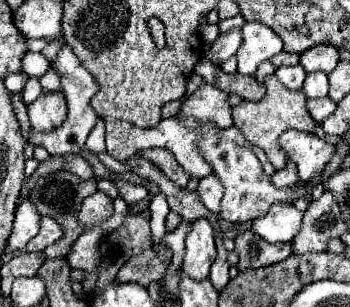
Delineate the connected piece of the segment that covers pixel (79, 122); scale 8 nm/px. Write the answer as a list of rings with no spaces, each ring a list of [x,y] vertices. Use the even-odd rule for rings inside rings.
[[[63,45],[61,51],[57,53],[57,57],[51,61],[51,67],[59,73],[61,77],[61,91],[65,93],[67,107],[69,113],[67,118],[63,121],[61,127],[57,127],[55,131],[35,131],[29,127],[27,131],[27,141],[33,143],[35,147],[45,147],[49,151],[49,155],[53,157],[63,157],[65,153],[85,153],[85,139],[87,135],[93,131],[93,127],[97,125],[97,113],[91,107],[91,97],[95,97],[95,93],[99,91],[99,83],[95,83],[93,75],[87,73],[87,69],[79,63],[79,59],[75,57],[75,53],[71,51],[69,45]]]

